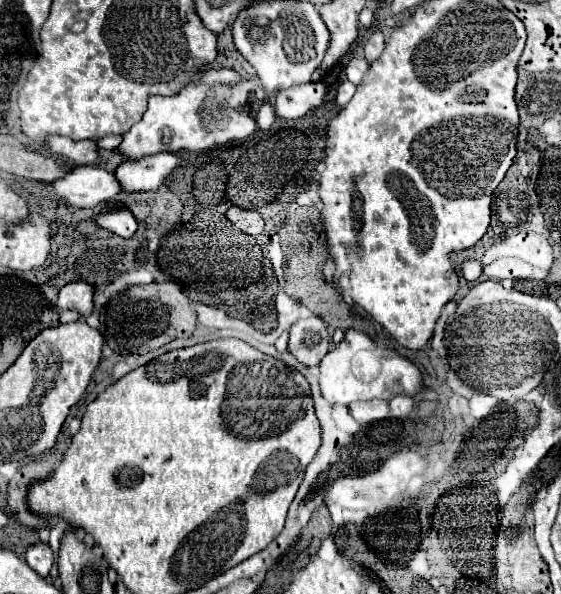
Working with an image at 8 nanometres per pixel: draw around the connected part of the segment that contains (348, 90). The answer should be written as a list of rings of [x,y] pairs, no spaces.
[[[344,81],[338,87],[336,103],[341,108],[345,107],[356,91],[356,86],[349,81]]]

